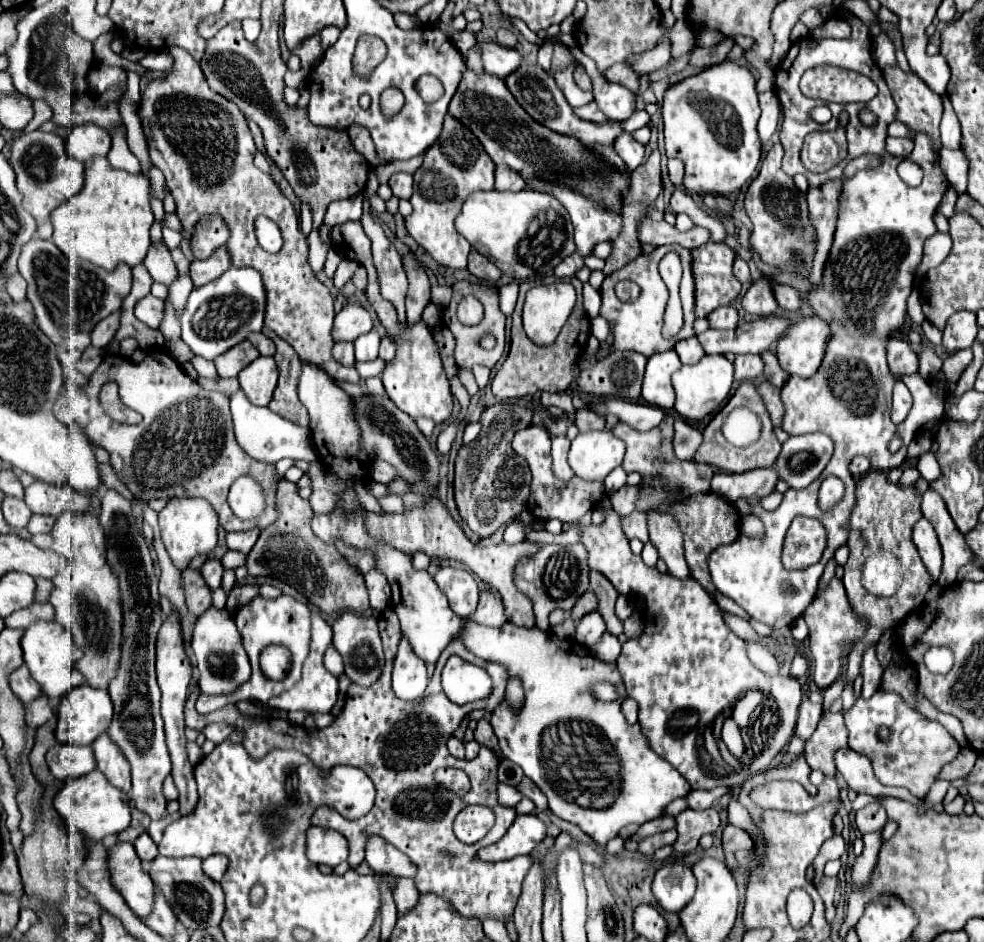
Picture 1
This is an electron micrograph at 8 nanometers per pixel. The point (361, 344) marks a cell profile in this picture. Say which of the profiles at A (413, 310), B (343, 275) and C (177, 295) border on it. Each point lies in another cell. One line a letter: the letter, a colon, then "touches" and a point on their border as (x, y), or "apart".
A: apart
B: apart
C: apart

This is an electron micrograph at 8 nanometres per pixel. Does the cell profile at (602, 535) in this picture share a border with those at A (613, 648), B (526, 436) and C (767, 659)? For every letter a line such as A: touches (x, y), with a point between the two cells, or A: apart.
A: touches (620, 653)
B: touches (599, 500)
C: touches (749, 658)

